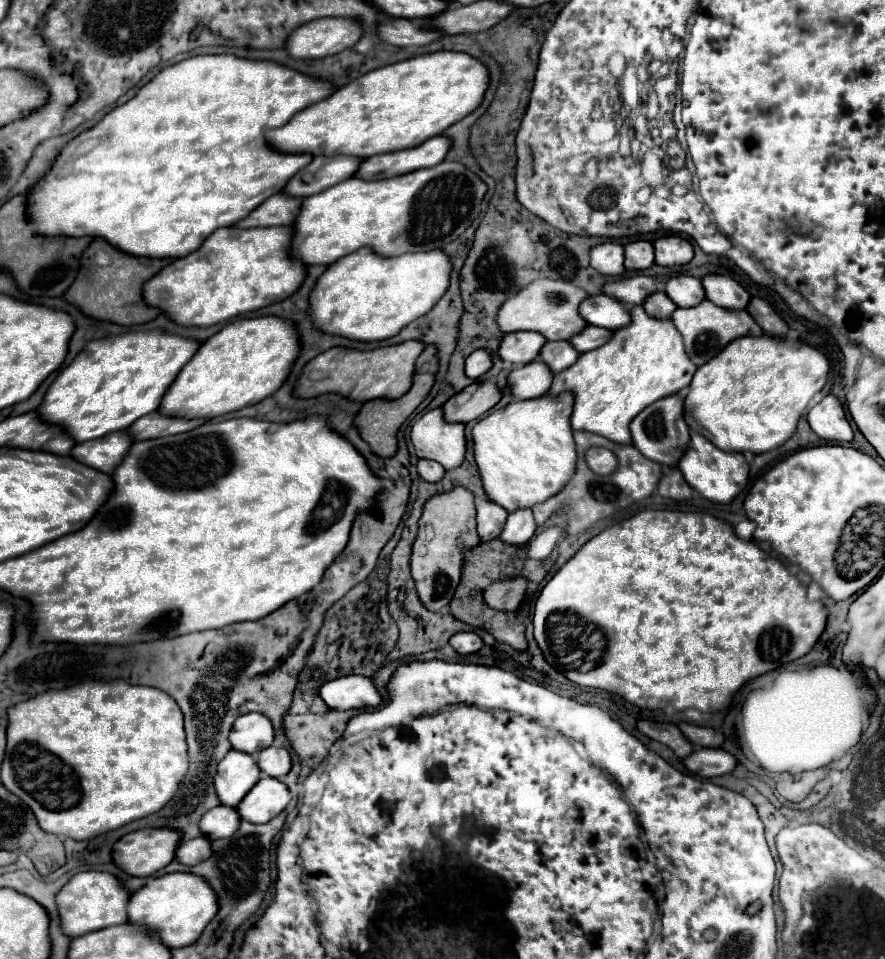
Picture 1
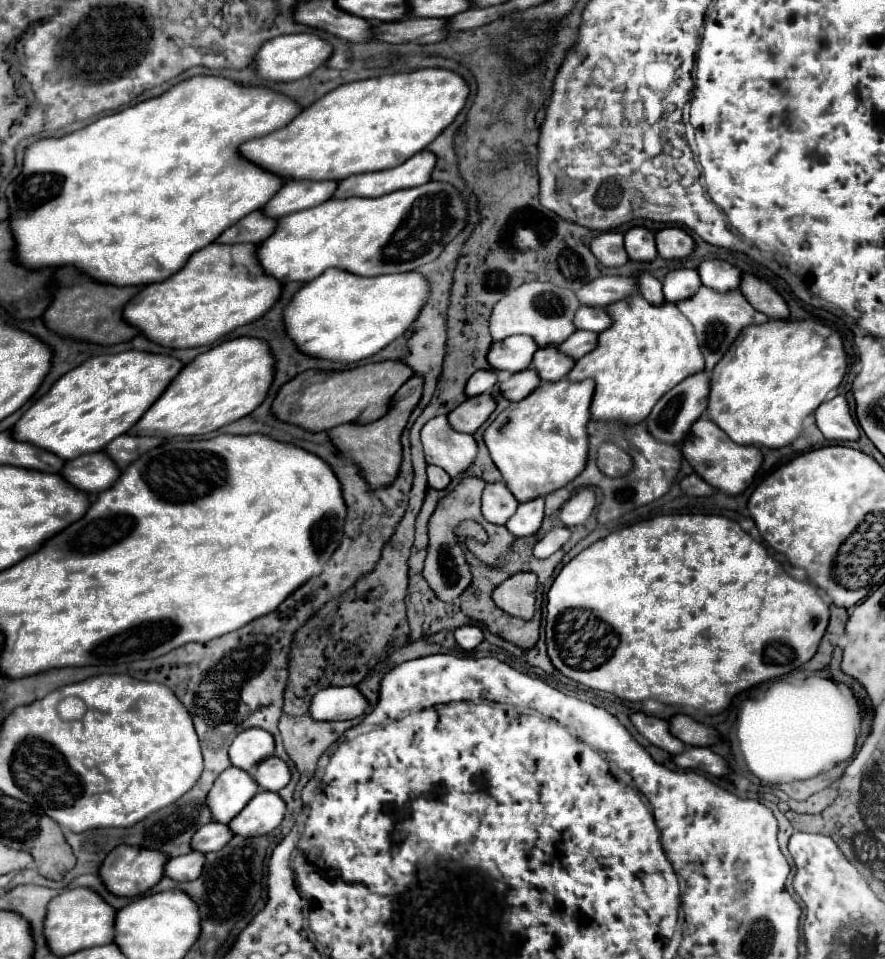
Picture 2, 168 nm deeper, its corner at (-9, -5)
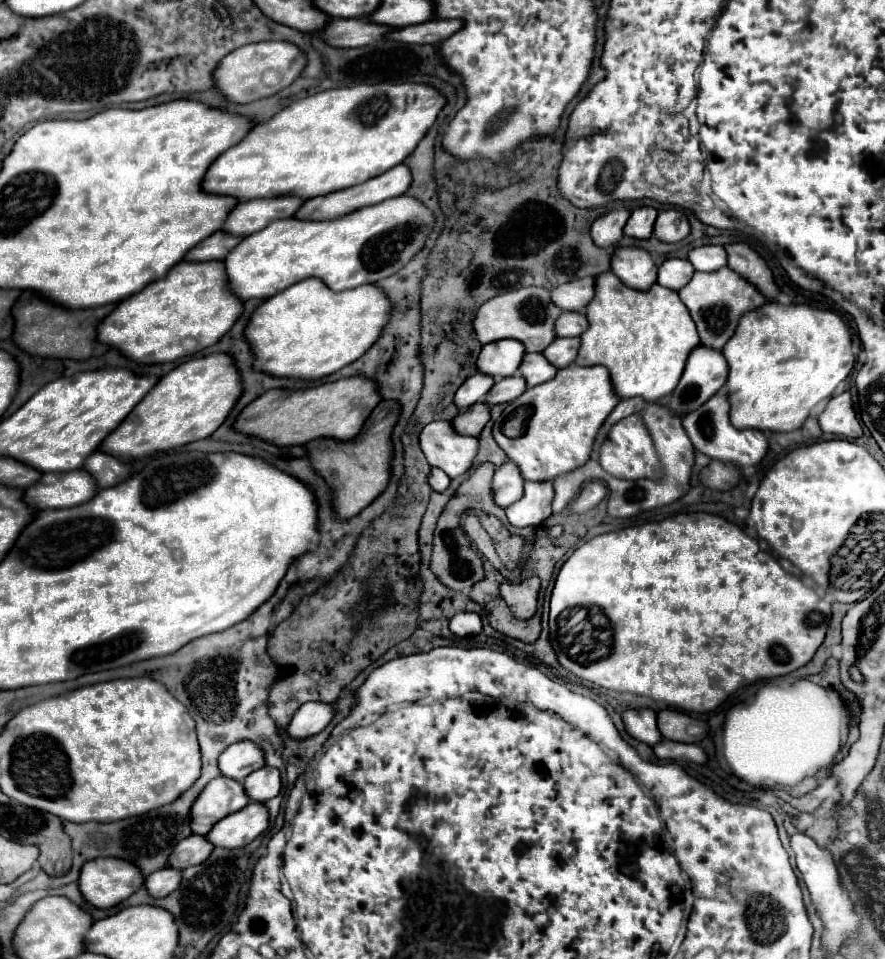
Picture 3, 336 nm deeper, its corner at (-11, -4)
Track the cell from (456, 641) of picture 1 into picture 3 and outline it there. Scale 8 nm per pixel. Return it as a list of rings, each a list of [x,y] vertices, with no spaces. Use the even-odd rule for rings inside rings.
[[[459,612],[457,616],[453,616],[449,620],[449,630],[455,634],[455,636],[469,636],[469,634],[479,634],[481,632],[481,618],[479,614],[473,614],[473,612]]]

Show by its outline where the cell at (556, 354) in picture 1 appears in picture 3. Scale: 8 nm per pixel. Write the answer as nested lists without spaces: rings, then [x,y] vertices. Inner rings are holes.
[[[533,352],[533,354],[525,354],[519,372],[525,376],[527,386],[531,388],[551,380],[557,374],[557,368],[541,352]]]

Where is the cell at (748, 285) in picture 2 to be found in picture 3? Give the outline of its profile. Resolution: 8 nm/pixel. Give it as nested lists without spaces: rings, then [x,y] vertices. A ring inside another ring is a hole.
[[[731,244],[725,246],[725,250],[729,254],[729,268],[749,280],[761,294],[767,296],[767,300],[777,300],[779,288],[773,282],[773,274],[753,248],[749,248],[747,244]]]

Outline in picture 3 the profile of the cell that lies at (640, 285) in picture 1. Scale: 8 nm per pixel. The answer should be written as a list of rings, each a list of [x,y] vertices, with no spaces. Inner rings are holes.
[[[581,278],[553,290],[553,302],[563,310],[585,310],[595,296],[595,278]]]

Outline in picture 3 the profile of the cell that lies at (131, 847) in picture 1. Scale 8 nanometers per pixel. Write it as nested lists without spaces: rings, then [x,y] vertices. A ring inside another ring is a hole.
[[[97,858],[81,868],[79,888],[87,902],[111,908],[145,884],[141,868],[123,858]]]

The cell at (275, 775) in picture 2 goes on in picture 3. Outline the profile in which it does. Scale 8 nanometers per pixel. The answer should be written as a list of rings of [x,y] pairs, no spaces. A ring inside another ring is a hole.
[[[263,766],[243,780],[245,792],[253,802],[267,802],[281,790],[281,772],[273,766]]]

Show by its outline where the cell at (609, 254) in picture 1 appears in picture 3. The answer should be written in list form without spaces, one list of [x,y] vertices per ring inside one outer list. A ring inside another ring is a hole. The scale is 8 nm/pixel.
[[[613,210],[607,212],[605,216],[597,218],[591,226],[591,238],[599,248],[609,248],[617,246],[623,238],[623,226],[629,220],[629,210]]]

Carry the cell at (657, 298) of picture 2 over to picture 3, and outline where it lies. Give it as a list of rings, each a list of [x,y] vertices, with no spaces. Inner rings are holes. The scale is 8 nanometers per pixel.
[[[617,248],[611,272],[629,288],[649,290],[657,282],[657,266],[643,248]]]

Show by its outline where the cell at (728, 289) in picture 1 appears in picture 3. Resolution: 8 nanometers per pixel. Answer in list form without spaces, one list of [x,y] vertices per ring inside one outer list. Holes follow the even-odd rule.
[[[701,246],[689,252],[689,262],[697,272],[717,272],[727,266],[727,252],[723,246]]]

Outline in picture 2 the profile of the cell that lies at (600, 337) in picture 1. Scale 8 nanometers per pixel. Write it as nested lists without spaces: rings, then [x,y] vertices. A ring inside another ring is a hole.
[[[577,331],[567,341],[563,341],[563,345],[559,345],[557,349],[561,353],[567,353],[567,357],[571,357],[571,359],[579,359],[579,357],[587,355],[595,345],[597,345],[597,335],[595,333]]]

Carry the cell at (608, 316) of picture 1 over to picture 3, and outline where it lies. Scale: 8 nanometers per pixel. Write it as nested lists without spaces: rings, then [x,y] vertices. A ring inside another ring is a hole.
[[[563,312],[557,320],[557,336],[581,336],[589,328],[587,316],[583,312]]]

